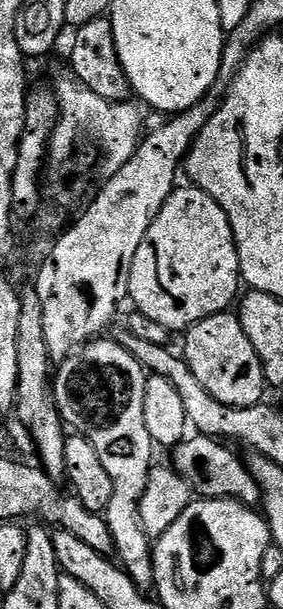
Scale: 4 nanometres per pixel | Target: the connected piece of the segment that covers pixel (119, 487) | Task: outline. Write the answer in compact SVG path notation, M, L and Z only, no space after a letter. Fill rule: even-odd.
M99 337L93 339L91 343L85 343L79 351L57 364L52 375L52 390L54 402L58 404L58 411L62 414L62 422L71 432L80 434L88 440L100 457L100 465L104 465L108 477L112 477L112 501L108 501L104 518L112 533L113 554L128 573L128 577L132 577L132 581L136 581L136 585L142 591L150 593L154 591L152 539L146 534L140 521L140 501L150 476L151 466L155 462L154 451L156 452L156 444L148 433L148 425L144 425L144 393L147 378L146 368L140 365L140 361L136 361L136 357L132 357L132 353L128 353L128 349L121 347L113 338Z

